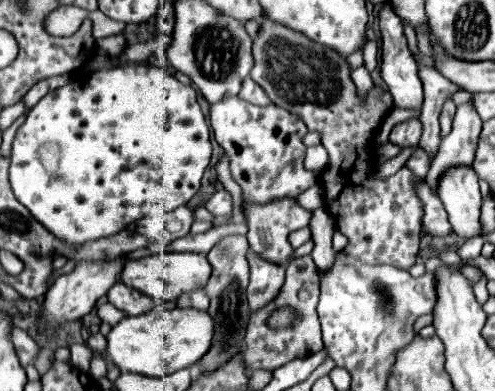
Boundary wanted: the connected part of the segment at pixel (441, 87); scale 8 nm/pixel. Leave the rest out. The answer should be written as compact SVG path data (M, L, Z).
M419 64L419 78L423 82L423 92L425 92L423 110L421 110L421 116L419 116L419 120L423 124L423 136L421 136L419 146L425 152L435 154L439 144L441 144L441 138L439 138L439 114L441 114L443 104L447 102L447 98L451 98L459 90L459 86L449 82L433 66Z

